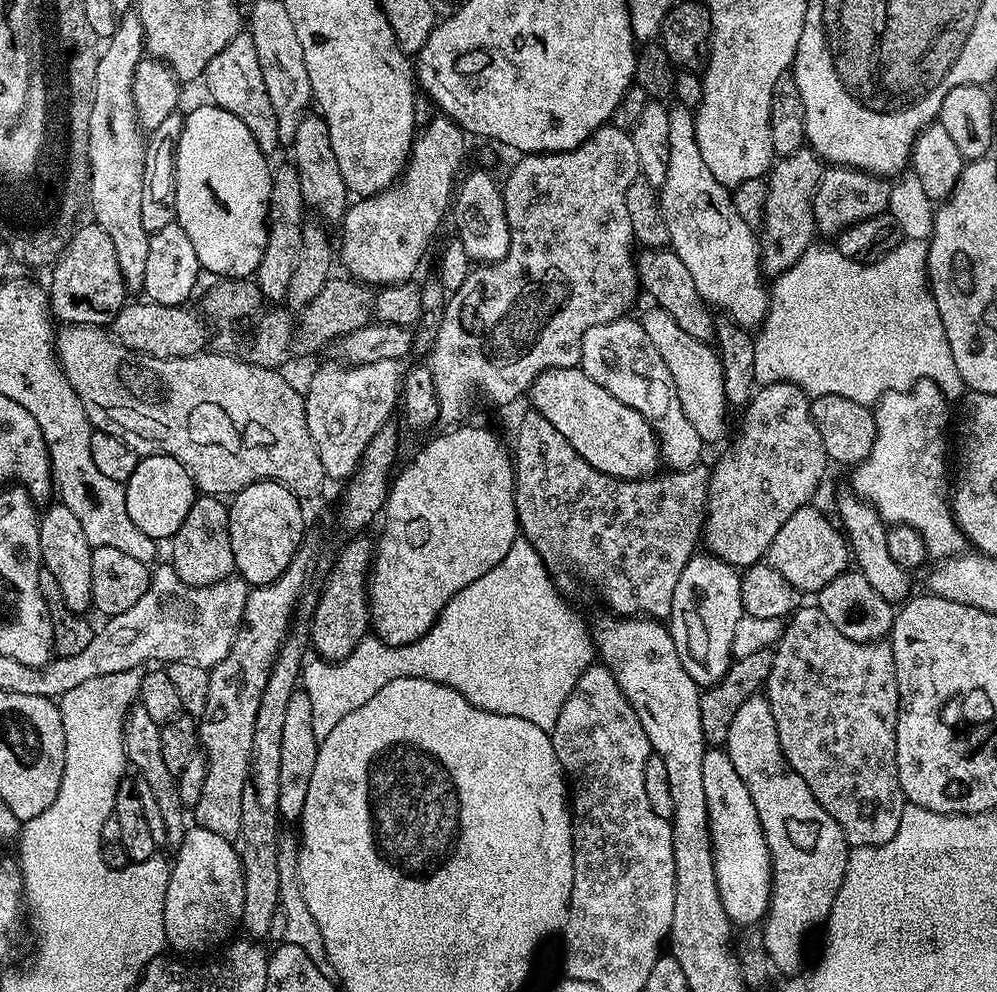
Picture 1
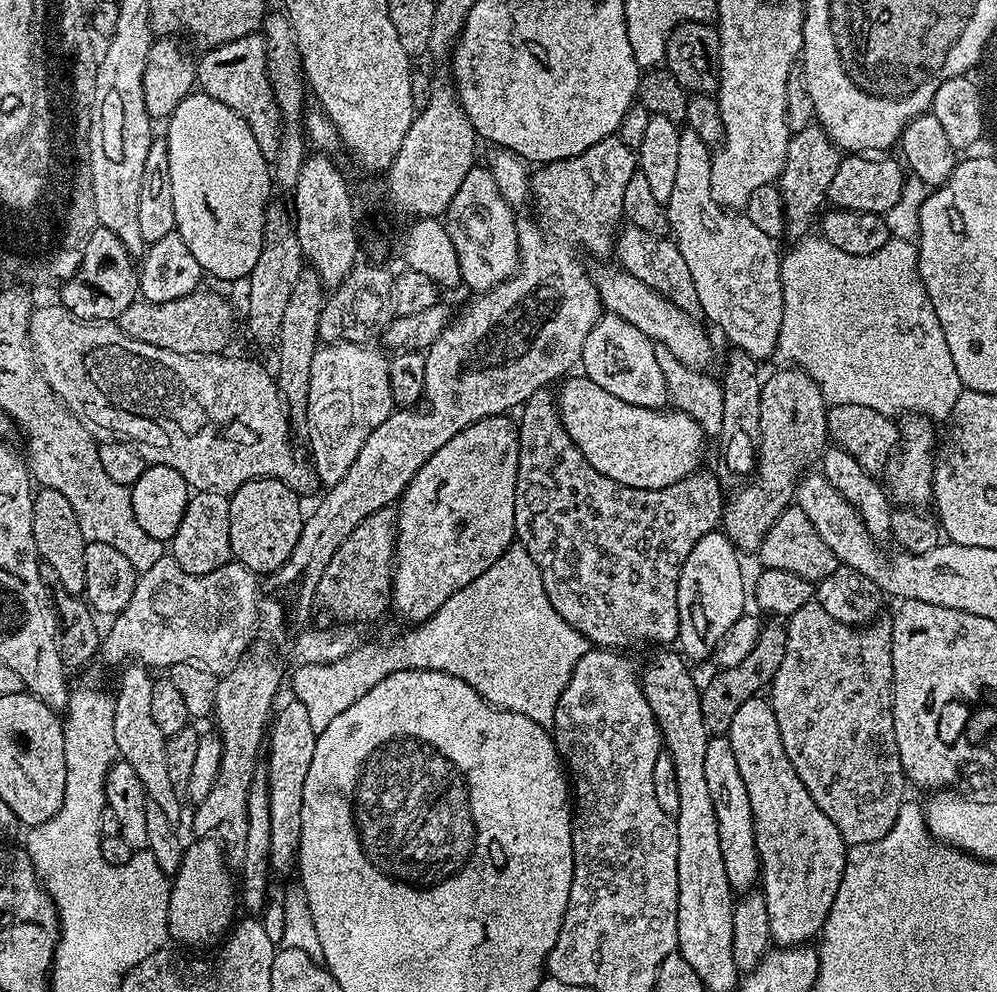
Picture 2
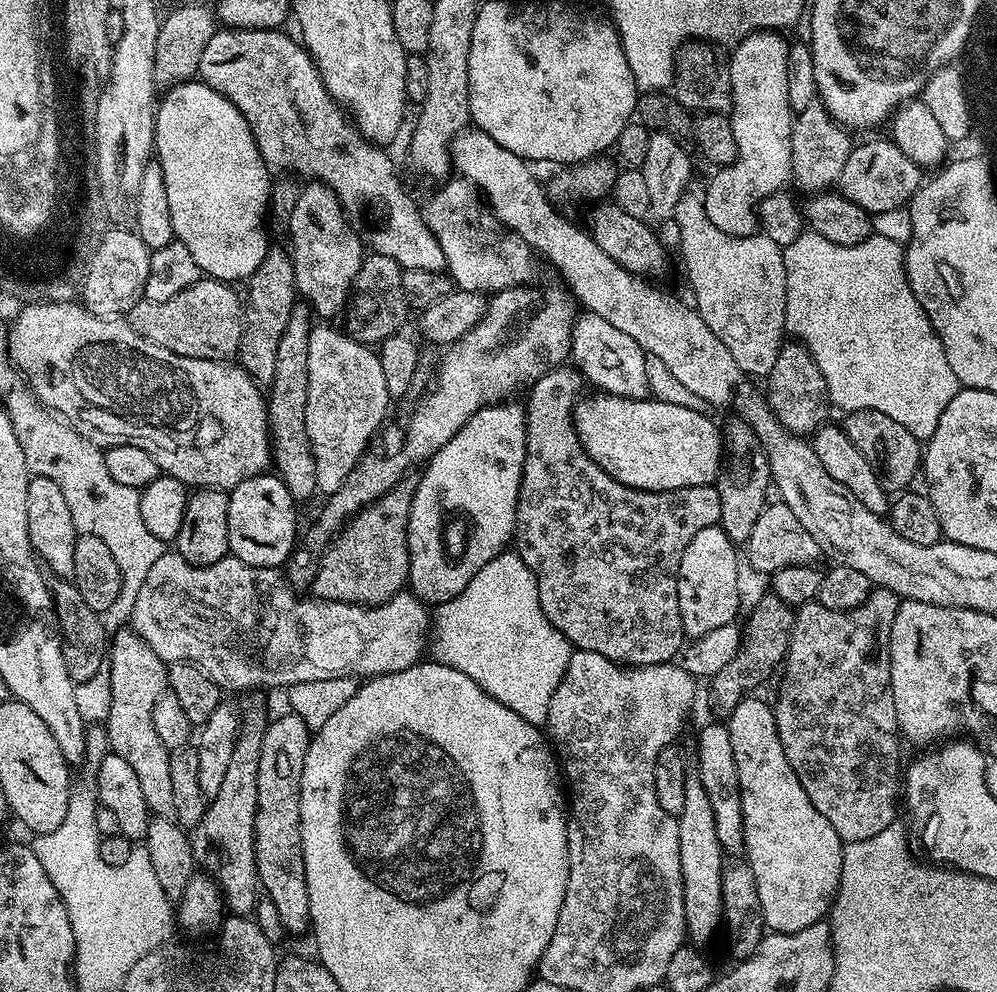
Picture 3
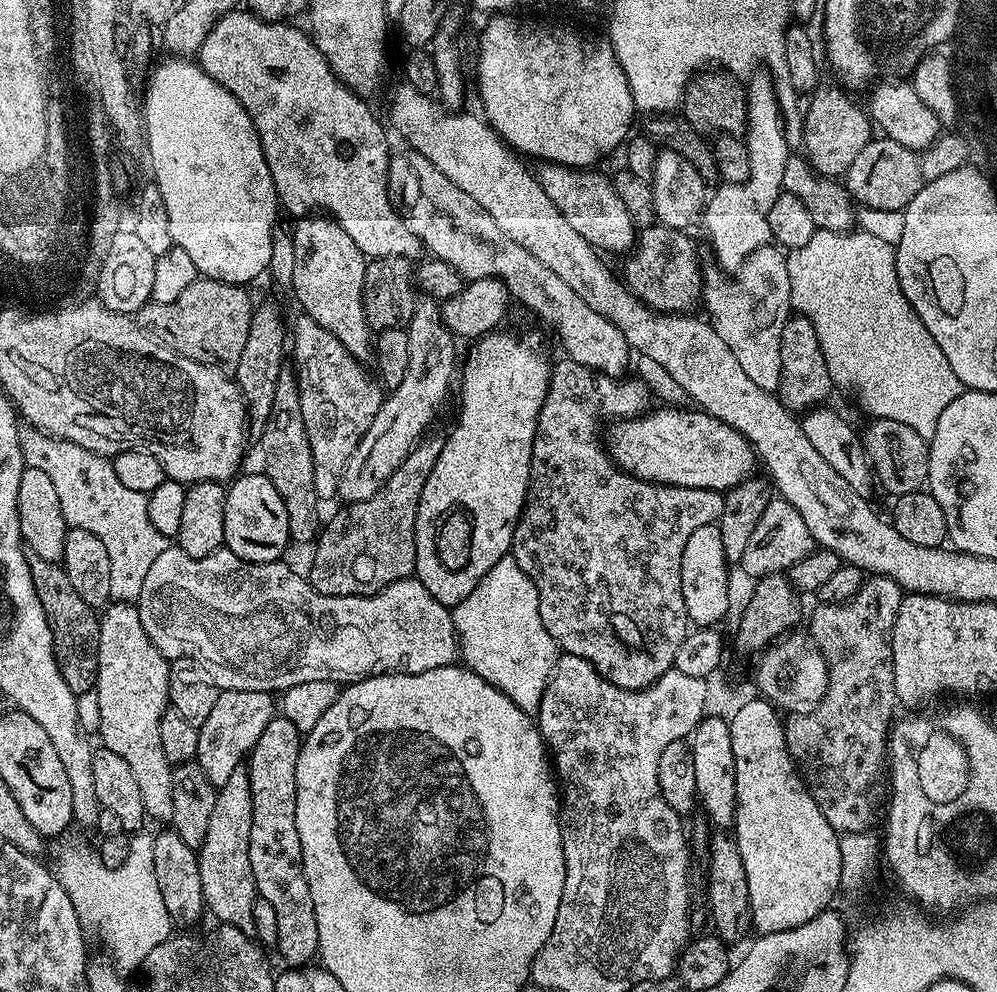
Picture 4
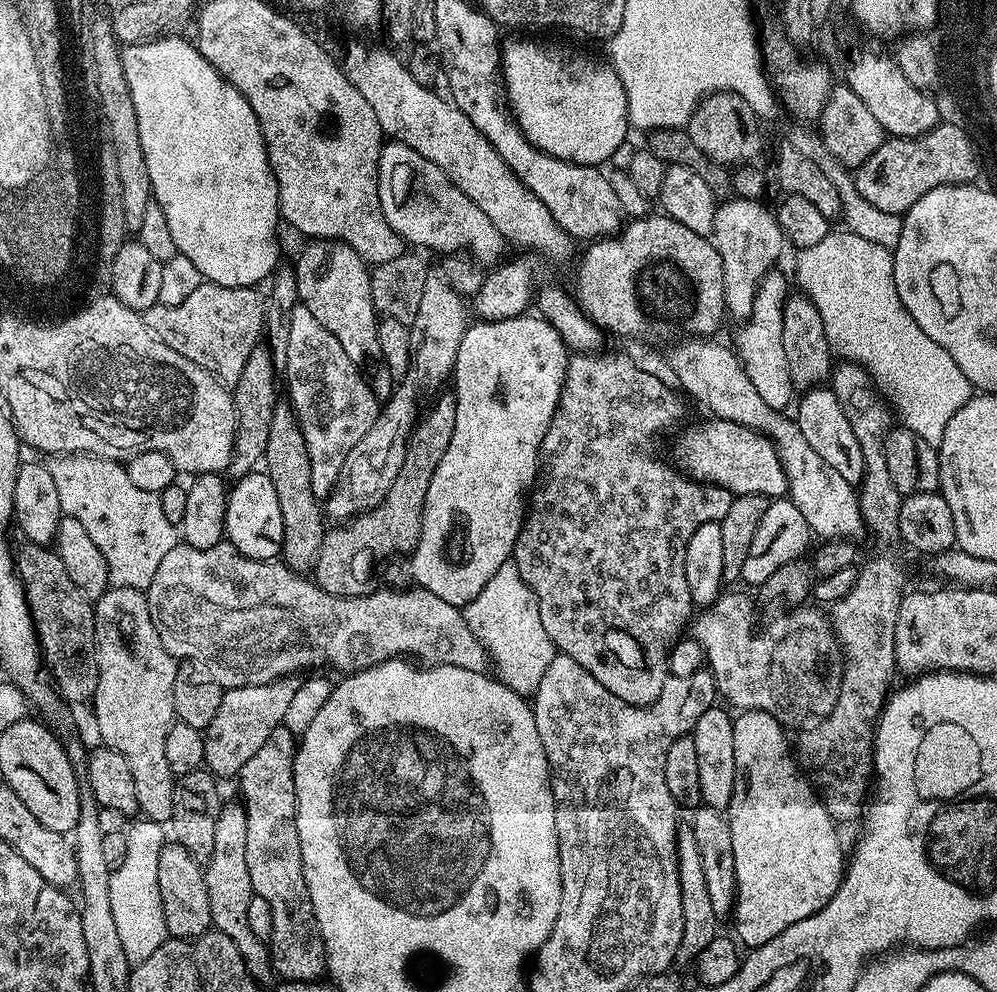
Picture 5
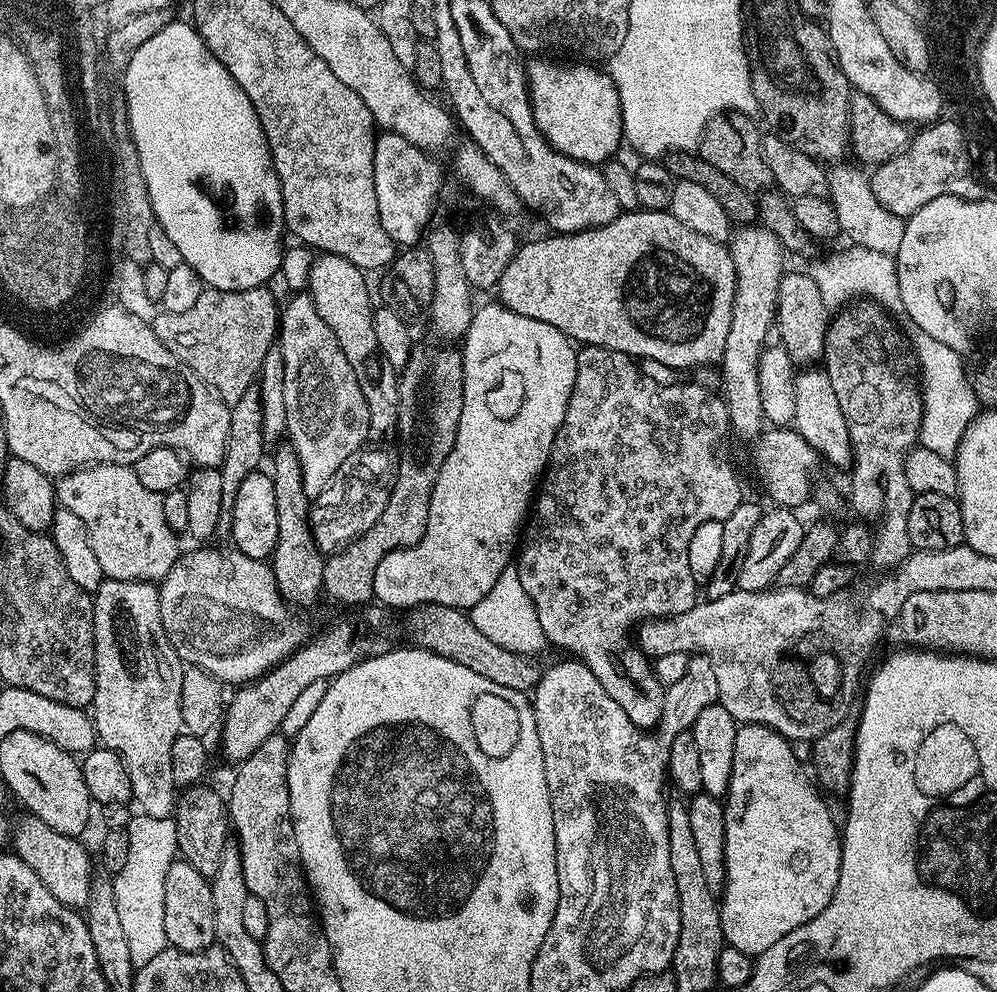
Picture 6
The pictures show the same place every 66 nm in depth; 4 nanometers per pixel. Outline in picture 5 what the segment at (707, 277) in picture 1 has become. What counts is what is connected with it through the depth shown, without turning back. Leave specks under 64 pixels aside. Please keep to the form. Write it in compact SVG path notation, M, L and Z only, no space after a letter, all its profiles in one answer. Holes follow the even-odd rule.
M769 270L762 278L756 291L756 301L751 312L748 313L740 333L736 336L734 351L740 357L740 365L746 370L746 378L750 378L754 390L766 406L771 408L787 409L787 404L793 403L792 379L790 366L786 366L786 354L782 347L782 322L784 321L784 301L790 295L790 280L780 273L780 270Z

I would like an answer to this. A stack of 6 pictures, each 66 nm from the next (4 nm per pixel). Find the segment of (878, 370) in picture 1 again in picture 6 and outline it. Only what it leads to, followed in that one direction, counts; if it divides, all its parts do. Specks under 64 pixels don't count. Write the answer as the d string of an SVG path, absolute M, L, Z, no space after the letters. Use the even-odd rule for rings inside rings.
M855 246L847 247L841 252L830 253L825 260L818 261L813 268L810 268L810 275L814 278L814 282L818 282L822 302L826 302L830 310L839 310L857 298L867 298L873 300L875 304L881 304L889 314L903 313L902 290L898 290L895 255ZM915 326L909 329L906 336L914 345L918 372L922 377L924 398L924 417L920 423L919 447L934 450L934 453L949 458L955 457L958 446L962 442L962 434L966 434L968 429L968 423L978 415L976 390L969 373L968 376L964 373L965 357L959 352L950 350L950 346L930 338L926 330Z

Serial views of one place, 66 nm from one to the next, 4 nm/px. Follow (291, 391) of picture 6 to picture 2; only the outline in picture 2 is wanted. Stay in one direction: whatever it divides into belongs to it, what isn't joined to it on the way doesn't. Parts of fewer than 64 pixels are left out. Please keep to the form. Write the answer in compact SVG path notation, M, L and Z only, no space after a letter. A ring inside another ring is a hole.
M337 340L333 344L321 343L314 354L314 362L310 362L310 398L308 399L308 444L312 447L310 463L316 470L316 479L325 489L333 488L350 470L354 458L358 458L358 450L386 422L386 418L394 410L390 394L389 357L379 347L368 344L352 344L349 340Z

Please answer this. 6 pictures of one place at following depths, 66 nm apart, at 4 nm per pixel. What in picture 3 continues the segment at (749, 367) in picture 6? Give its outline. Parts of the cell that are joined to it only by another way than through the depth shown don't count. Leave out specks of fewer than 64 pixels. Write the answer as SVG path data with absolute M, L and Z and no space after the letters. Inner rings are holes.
M779 31L751 32L731 49L732 57L726 61L730 86L732 87L732 119L737 156L732 164L717 167L712 181L706 184L704 205L714 226L731 236L750 236L758 228L758 209L762 198L781 191L792 175L792 121L794 113L788 93L789 41L784 41Z

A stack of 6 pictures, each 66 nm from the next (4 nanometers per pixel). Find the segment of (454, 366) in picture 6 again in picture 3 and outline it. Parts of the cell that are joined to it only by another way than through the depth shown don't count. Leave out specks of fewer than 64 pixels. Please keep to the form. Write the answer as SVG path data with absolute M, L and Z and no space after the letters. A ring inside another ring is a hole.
M415 475L404 476L382 498L356 513L332 538L319 557L311 595L317 600L333 600L347 604L385 604L405 591L410 570L408 523L412 495L416 493Z

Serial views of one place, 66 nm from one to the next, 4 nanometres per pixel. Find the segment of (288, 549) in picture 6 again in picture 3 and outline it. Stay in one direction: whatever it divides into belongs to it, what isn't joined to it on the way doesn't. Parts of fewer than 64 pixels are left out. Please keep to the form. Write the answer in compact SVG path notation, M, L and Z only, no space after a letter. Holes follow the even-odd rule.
M297 303L290 314L290 322L286 322L286 331L282 334L282 342L278 345L278 362L274 362L274 378L266 392L268 402L268 435L270 437L270 460L274 465L275 475L290 490L293 500L303 502L312 495L317 495L316 471L314 470L314 454L310 446L310 438L306 434L306 354L310 346L310 334L314 327L314 316L307 303Z

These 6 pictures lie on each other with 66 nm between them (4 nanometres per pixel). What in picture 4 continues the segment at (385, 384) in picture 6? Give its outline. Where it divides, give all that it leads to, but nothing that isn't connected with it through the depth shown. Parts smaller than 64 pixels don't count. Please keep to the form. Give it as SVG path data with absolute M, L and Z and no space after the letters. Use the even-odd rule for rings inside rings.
M309 214L295 221L296 228L291 229L294 242L294 282L291 286L301 308L300 310L314 319L324 330L329 330L334 338L338 338L346 350L356 360L368 362L374 356L374 338L372 329L364 310L365 270L368 258L364 256L358 246L354 246L354 238L338 226L338 222L324 214Z

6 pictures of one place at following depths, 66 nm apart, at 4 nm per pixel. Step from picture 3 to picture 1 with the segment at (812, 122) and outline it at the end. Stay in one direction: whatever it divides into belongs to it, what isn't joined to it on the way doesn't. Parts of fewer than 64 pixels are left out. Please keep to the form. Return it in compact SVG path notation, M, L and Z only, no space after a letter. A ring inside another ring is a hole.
M805 146L794 154L779 157L767 173L768 194L762 227L758 232L760 267L765 277L775 278L782 275L790 270L790 266L794 266L794 262L798 262L798 258L802 258L807 248L813 247L815 240L812 239L817 239L818 233L812 203L824 169L825 165L820 157L811 147Z

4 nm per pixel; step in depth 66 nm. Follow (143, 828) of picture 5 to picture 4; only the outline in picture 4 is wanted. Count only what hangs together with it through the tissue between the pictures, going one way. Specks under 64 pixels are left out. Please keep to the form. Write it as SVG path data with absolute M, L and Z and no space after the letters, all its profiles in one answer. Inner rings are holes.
M144 835L131 837L130 858L117 868L102 866L99 851L84 844L66 845L54 863L56 878L66 894L70 894L81 924L93 924L100 931L108 947L107 955L124 974L135 973L146 954L150 954L154 946L162 946L174 932L170 914L166 914L166 902L162 902L158 881L154 878L154 842L151 835Z

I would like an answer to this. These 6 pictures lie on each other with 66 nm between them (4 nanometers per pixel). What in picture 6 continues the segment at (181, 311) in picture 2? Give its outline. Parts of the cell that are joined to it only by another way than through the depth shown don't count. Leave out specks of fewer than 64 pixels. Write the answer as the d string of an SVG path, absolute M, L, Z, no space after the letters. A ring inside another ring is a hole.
M261 286L231 292L205 287L204 293L194 302L192 309L184 311L183 314L157 311L157 316L151 317L150 323L162 346L166 346L166 350L170 350L174 358L186 362L186 366L190 366L190 370L194 370L194 374L202 378L204 384L225 404L231 406L238 403L242 394L246 394L246 390L250 390L257 383L260 367L266 358L266 350L270 350L270 346L277 343L281 313L278 311L278 304L276 308L276 296L270 289L271 287Z

